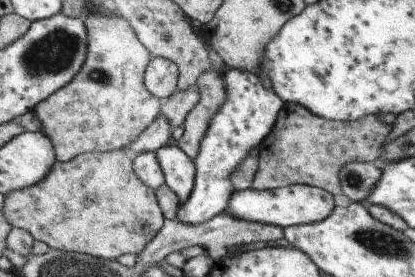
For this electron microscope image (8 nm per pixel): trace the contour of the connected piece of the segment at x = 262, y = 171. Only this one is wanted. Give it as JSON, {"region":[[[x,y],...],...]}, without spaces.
{"region":[[[285,102],[276,128],[259,146],[260,167],[253,181],[255,190],[278,189],[297,184],[314,184],[335,196],[344,194],[341,169],[354,162],[379,163],[382,146],[394,131],[394,122],[385,124],[377,115],[359,121],[336,121],[316,115],[304,106]]]}

